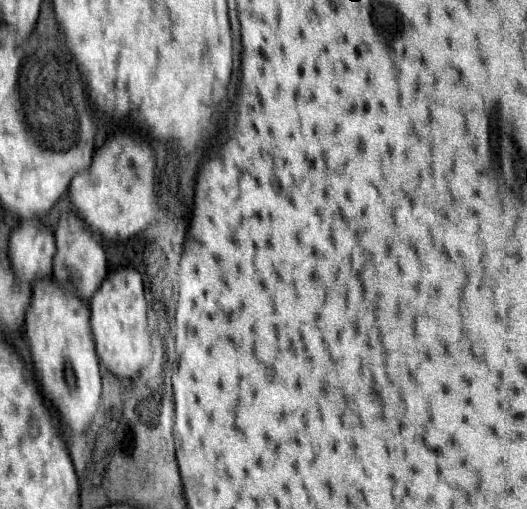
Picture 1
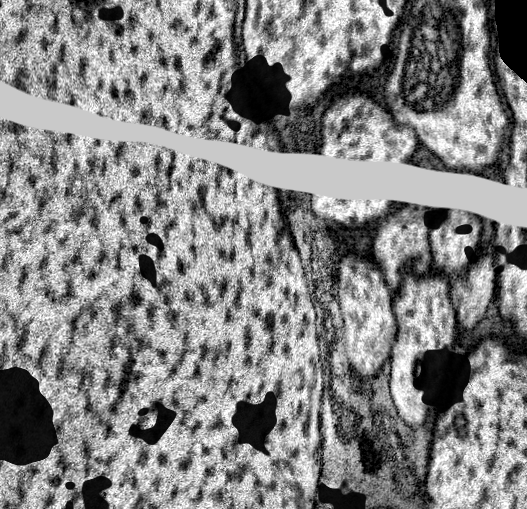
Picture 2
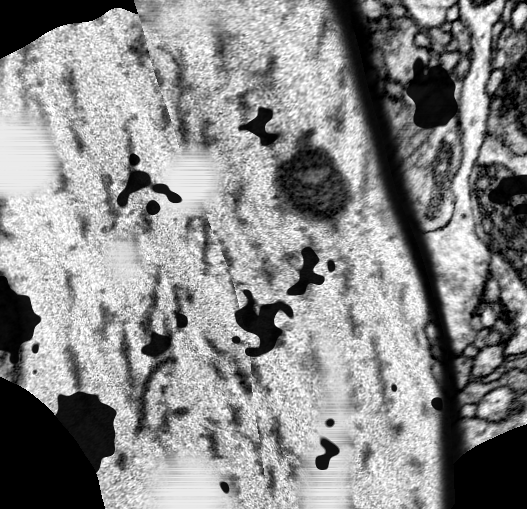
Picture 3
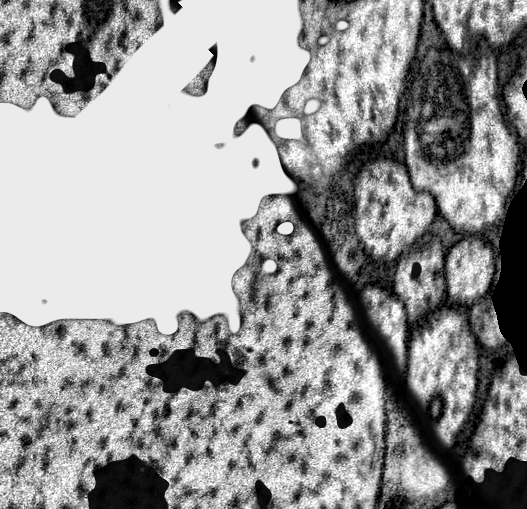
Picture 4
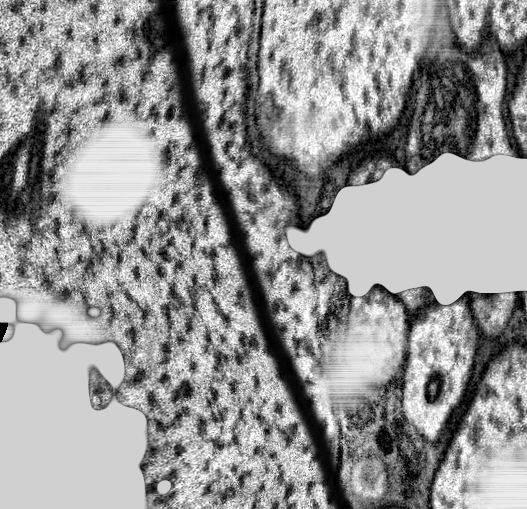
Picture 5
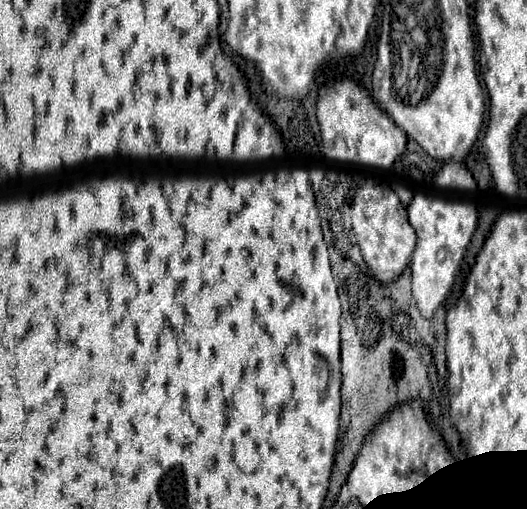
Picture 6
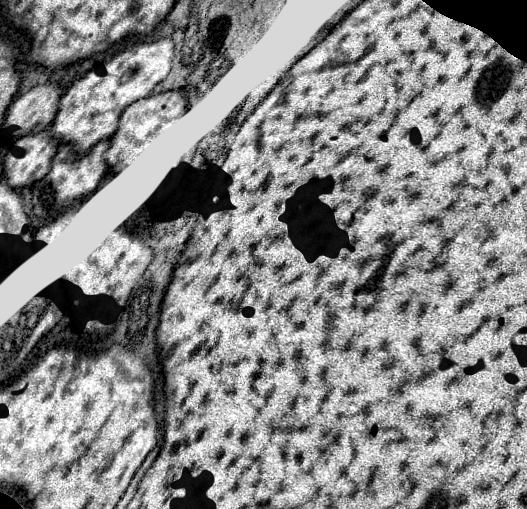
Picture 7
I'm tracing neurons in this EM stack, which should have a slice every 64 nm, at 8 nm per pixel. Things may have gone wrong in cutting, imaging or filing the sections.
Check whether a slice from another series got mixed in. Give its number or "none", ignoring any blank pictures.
3

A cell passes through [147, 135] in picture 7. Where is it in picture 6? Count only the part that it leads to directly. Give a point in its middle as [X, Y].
[387, 242]

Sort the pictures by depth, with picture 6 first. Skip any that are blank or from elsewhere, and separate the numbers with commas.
6, 7, 2, 1, 5, 4

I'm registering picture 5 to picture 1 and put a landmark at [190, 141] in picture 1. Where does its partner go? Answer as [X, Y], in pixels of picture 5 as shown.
[304, 159]

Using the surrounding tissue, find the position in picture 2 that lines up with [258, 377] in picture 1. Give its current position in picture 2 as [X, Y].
[244, 391]

